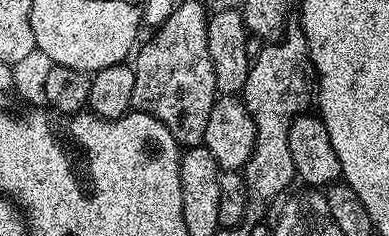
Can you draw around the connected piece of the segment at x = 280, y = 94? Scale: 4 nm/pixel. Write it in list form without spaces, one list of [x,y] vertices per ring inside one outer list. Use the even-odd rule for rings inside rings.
[[[289,21],[280,40],[265,45],[259,56],[251,59],[242,101],[252,114],[256,133],[254,148],[242,167],[248,205],[254,215],[262,213],[264,206],[270,205],[276,197],[279,199],[285,193],[283,190],[297,181],[294,159],[290,156],[290,124],[314,102],[312,57],[299,21]]]

